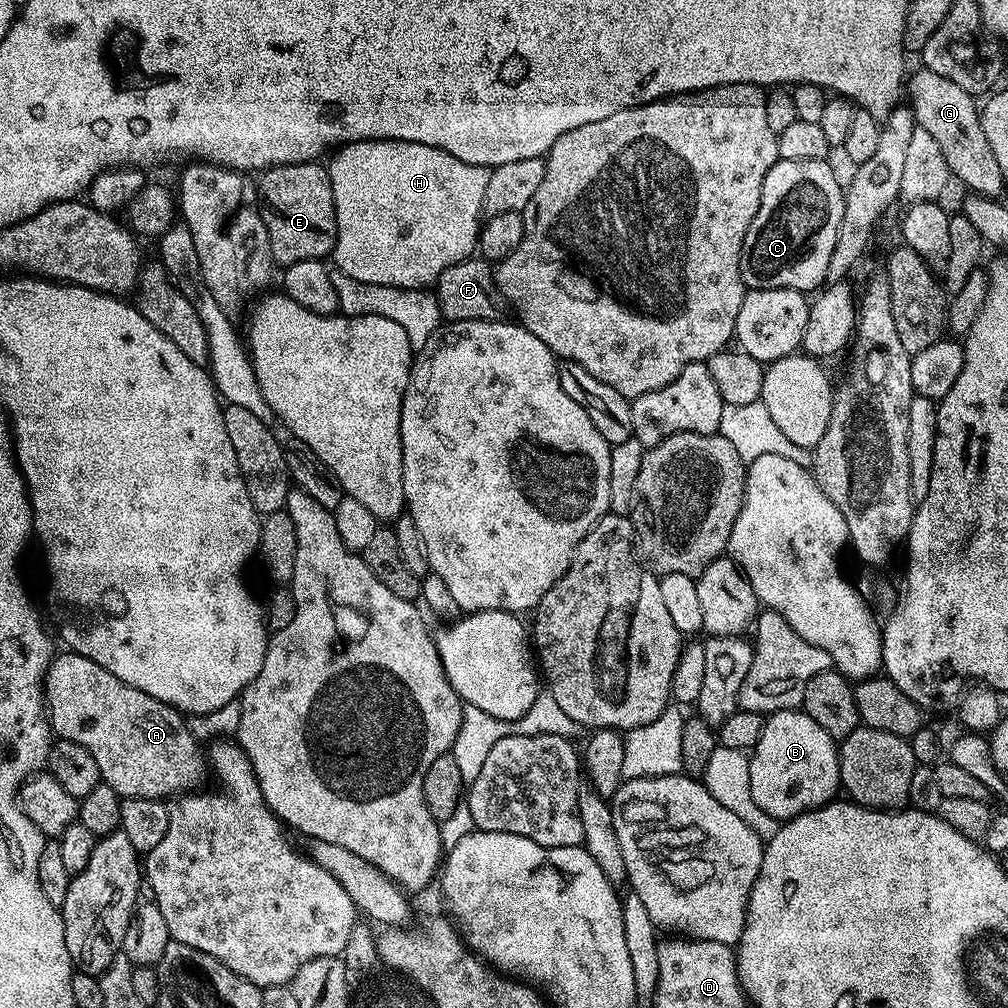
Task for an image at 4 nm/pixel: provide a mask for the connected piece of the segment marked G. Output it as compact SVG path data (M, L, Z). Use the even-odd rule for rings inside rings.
M925 68L909 75L906 84L906 96L910 98L917 127L929 131L935 142L942 147L946 166L953 177L956 176L968 187L969 193L978 196L1003 197L1006 183L1003 180L1002 169L994 158L994 152L988 144L982 126L981 111L975 104L973 93L963 90L940 74L934 74Z

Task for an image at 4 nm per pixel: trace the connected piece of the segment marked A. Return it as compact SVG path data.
M64 650L53 655L52 665L44 676L44 702L50 717L50 727L59 739L78 742L94 754L98 762L101 781L109 784L122 798L150 798L164 800L172 798L181 790L196 790L201 787L206 776L206 756L202 744L192 737L183 715L175 708L164 704L158 698L114 678L110 670L102 670L98 662L82 658L82 654Z

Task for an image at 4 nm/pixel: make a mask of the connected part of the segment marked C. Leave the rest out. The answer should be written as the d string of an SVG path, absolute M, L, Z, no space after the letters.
M779 159L762 182L762 202L742 242L740 273L745 289L789 288L812 294L825 283L826 266L842 221L845 189L836 181L831 163Z

